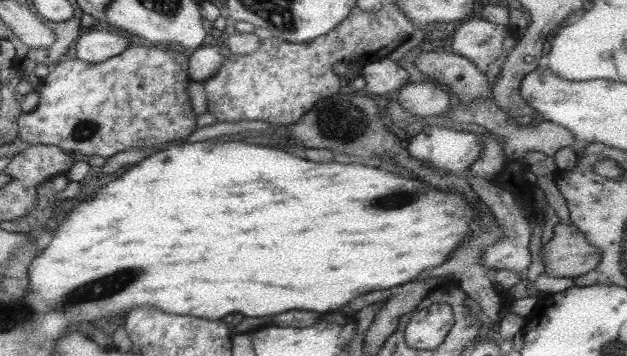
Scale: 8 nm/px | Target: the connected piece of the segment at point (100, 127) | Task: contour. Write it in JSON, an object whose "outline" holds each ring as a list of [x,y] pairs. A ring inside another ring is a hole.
{"outline":[[[129,43],[125,51],[105,61],[85,63],[74,58],[59,62],[37,83],[37,107],[34,111],[22,112],[17,118],[18,137],[31,145],[57,146],[79,158],[91,155],[106,158],[129,147],[153,147],[158,143],[185,141],[197,127],[196,114],[187,95],[190,81],[187,60],[182,49],[175,46],[156,45],[149,48]]]}

